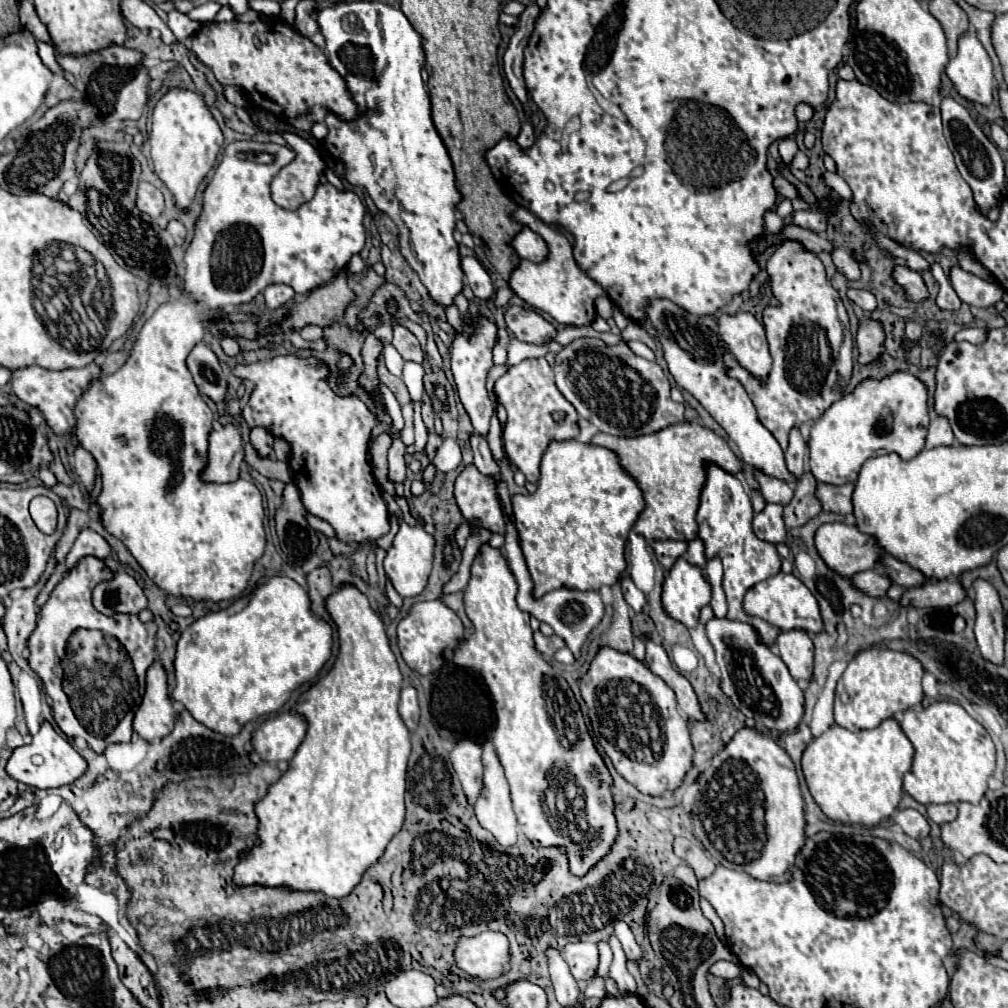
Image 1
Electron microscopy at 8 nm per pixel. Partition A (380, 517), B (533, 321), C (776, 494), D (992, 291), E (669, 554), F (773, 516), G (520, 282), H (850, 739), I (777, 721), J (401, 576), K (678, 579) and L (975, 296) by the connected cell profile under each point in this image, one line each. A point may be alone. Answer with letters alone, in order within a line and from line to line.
A
B
C
D L
E
F
G
H
I
J
K

